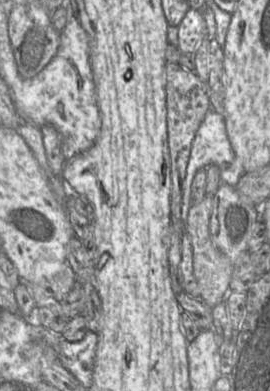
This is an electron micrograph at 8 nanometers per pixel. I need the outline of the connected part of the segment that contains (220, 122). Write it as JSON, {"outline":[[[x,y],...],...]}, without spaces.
{"outline":[[[211,110],[200,125],[194,138],[188,166],[186,169],[186,177],[182,182],[182,220],[187,221],[189,210],[192,206],[191,185],[195,175],[201,169],[208,165],[216,165],[220,169],[220,178],[222,184],[236,186],[241,177],[246,173],[242,164],[237,159],[231,143],[229,141],[224,117]]]}

